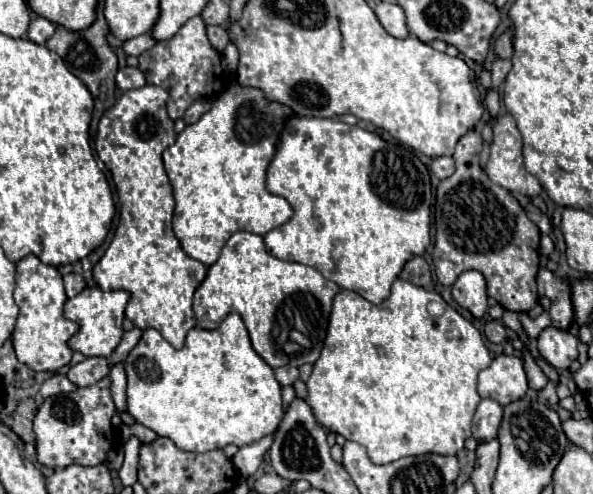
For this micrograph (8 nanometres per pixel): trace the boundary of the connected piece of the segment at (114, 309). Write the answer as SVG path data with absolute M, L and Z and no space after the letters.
M86 287L74 299L68 299L64 305L64 315L70 321L78 321L80 331L68 341L74 351L80 351L86 357L110 357L122 339L122 321L124 309L128 305L128 291L102 291L100 287Z

